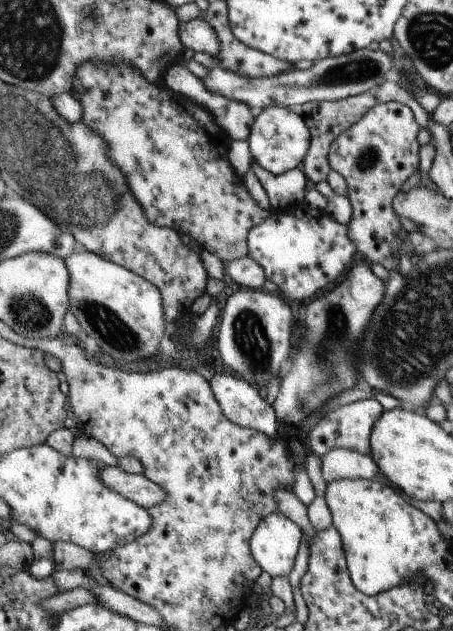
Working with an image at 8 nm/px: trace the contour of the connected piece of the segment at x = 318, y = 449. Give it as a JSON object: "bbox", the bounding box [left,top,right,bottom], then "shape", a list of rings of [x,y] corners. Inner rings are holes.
{"bbox":[307,397,383,458],"shape":[[[373,397],[357,400],[335,408],[333,411],[325,414],[319,420],[318,425],[314,427],[314,430],[310,431],[310,435],[307,437],[307,445],[309,445],[311,453],[321,458],[325,457],[333,449],[347,448],[358,451],[363,455],[370,455],[370,439],[373,427],[375,427],[375,423],[377,423],[383,411],[381,403]]]}

